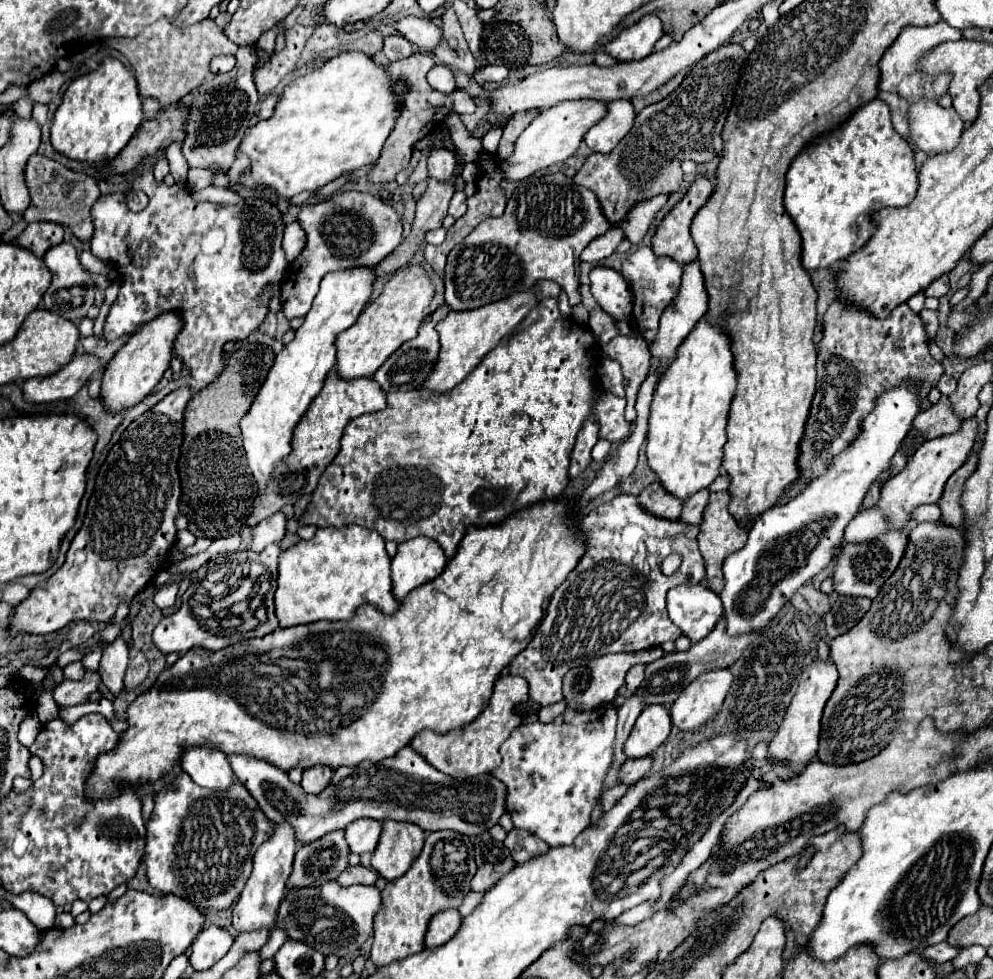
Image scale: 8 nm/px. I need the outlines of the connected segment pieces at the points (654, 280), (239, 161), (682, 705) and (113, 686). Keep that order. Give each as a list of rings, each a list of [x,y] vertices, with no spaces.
[[[639,247],[637,251],[629,253],[629,257],[623,261],[621,275],[627,277],[629,287],[633,291],[633,325],[635,325],[635,331],[651,343],[657,335],[661,313],[669,307],[669,303],[673,303],[673,299],[679,293],[683,267],[677,261],[673,261],[671,257],[657,257],[651,247]]]
[[[237,149],[235,161],[233,162],[231,168],[228,171],[233,191],[236,190],[236,184],[240,177],[240,174],[243,172],[244,169],[248,168],[249,166],[250,159],[246,155],[243,155],[243,153],[239,153],[239,150]]]
[[[725,669],[705,671],[701,679],[689,683],[671,707],[673,725],[681,731],[695,731],[707,725],[723,707],[725,695],[733,683],[733,673]]]
[[[121,632],[117,639],[103,651],[103,661],[101,661],[101,677],[107,689],[115,695],[123,691],[123,677],[129,661],[129,651],[127,643],[121,639]]]

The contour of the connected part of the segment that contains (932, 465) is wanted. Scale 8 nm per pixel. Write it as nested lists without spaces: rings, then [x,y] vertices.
[[[965,419],[961,423],[961,429],[953,435],[943,435],[937,439],[931,439],[923,443],[909,459],[901,473],[893,475],[883,487],[879,501],[869,509],[859,509],[859,513],[851,519],[843,533],[843,541],[839,547],[833,549],[833,559],[841,555],[845,545],[849,543],[867,543],[873,541],[877,535],[885,531],[903,531],[913,525],[913,511],[921,505],[937,505],[937,499],[943,495],[945,481],[967,461],[967,455],[973,449],[973,441],[977,435],[977,421]]]

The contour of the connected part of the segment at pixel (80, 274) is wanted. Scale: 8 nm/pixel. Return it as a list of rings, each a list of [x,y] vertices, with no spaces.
[[[67,241],[59,243],[57,247],[51,247],[45,253],[43,261],[49,267],[49,271],[53,273],[51,287],[43,295],[43,305],[49,311],[53,311],[53,313],[57,313],[57,315],[61,315],[61,317],[77,323],[81,317],[87,315],[89,307],[93,305],[93,299],[95,299],[95,281],[93,281],[93,277],[81,267],[75,245],[67,243]]]

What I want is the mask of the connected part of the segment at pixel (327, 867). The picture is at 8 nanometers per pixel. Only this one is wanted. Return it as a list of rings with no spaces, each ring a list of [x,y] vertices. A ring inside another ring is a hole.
[[[331,831],[313,843],[301,843],[295,853],[287,891],[293,891],[293,887],[317,887],[317,883],[329,879],[335,881],[349,865],[349,855],[345,831]]]

